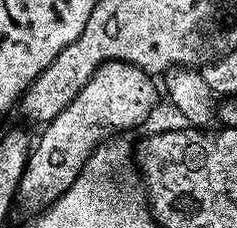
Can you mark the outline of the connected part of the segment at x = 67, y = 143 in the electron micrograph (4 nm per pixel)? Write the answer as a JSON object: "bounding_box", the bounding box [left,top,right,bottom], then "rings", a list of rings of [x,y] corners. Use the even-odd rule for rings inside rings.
{"bounding_box":[16,60,157,210],"rings":[[[108,60],[106,64],[97,68],[87,86],[83,86],[83,90],[75,94],[75,98],[62,112],[55,114],[50,124],[40,129],[41,137],[38,140],[36,138],[28,153],[28,160],[17,188],[16,203],[37,208],[33,210],[41,210],[58,200],[72,186],[75,178],[79,178],[79,174],[85,169],[85,163],[89,161],[93,151],[112,133],[109,132],[112,128],[133,128],[152,114],[153,107],[157,104],[157,88],[153,85],[153,80],[154,77],[142,68],[118,60]]]}

